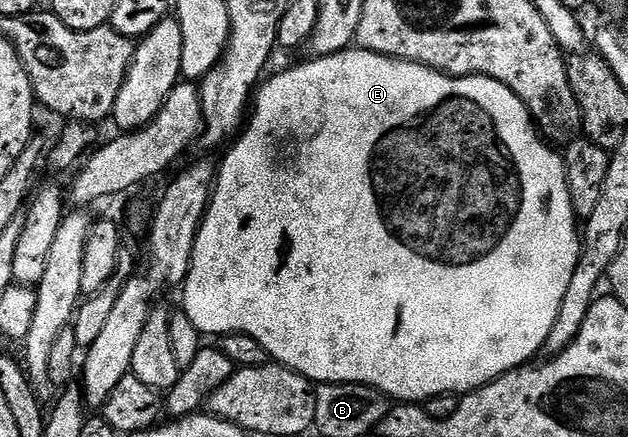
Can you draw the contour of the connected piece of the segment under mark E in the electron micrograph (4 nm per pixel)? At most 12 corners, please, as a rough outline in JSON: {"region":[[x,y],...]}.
{"region":[[491,77],[263,80],[181,308],[312,383],[548,339],[566,162]]}

